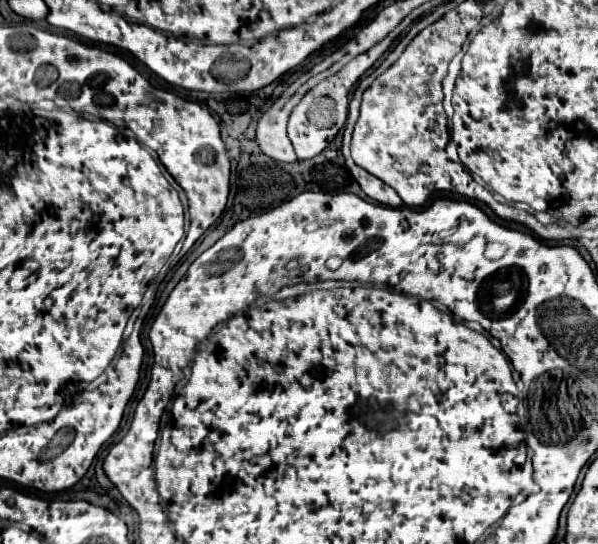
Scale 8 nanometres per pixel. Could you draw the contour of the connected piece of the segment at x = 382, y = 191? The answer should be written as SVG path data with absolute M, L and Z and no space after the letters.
M376 176L368 178L368 184L360 184L360 188L368 198L376 200L378 204L384 204L384 206L390 206L390 208L400 208L402 206L402 200L398 198L398 194L388 184L378 180Z

